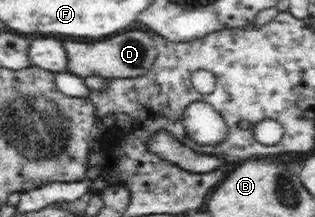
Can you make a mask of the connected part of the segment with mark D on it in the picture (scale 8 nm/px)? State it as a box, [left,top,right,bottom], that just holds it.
[64,31,157,80]

